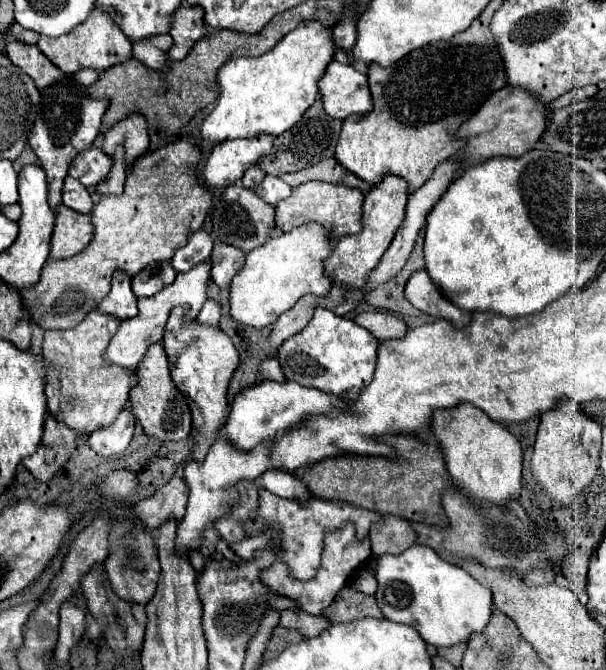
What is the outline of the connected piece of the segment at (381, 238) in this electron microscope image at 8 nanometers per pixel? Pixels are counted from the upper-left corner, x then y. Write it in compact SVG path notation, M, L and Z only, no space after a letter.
M388 175L380 185L372 187L370 193L364 199L362 207L362 231L356 235L346 235L340 237L334 243L334 249L328 259L324 259L324 271L332 279L332 283L344 287L344 289L364 289L368 275L376 269L380 263L384 251L390 247L400 223L404 221L404 211L406 211L406 201L408 201L408 189L406 181Z

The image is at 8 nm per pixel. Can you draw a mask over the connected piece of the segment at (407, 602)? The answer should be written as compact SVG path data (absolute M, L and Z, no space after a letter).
M416 543L410 549L402 551L400 555L390 555L390 553L380 555L378 563L376 563L376 581L378 581L376 601L378 601L378 607L382 609L384 617L388 617L394 623L414 625L418 629L418 633L422 635L422 639L434 647L452 647L452 645L468 639L474 631L482 631L492 615L490 591L482 583L478 583L468 571L440 559L440 555L426 545Z

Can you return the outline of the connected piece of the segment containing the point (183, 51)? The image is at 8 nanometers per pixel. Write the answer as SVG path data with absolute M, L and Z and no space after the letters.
M182 5L170 19L170 35L174 45L170 47L168 55L188 55L192 45L208 33L204 19L204 11L200 7Z

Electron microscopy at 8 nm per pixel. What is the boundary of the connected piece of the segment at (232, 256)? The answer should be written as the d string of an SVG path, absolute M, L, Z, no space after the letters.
M214 243L214 249L212 249L212 255L210 255L210 261L212 261L212 281L218 285L218 287L228 287L232 277L242 269L244 265L244 253L228 243Z

